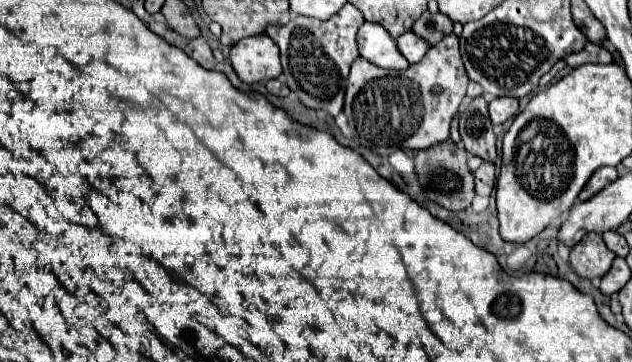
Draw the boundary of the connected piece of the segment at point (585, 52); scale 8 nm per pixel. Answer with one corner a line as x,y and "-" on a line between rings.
587,43
579,53
571,53
569,57
565,57
567,65
571,67
579,67
579,65
585,65
585,63
613,63
613,57
611,53
601,47
601,45
595,45
595,43

